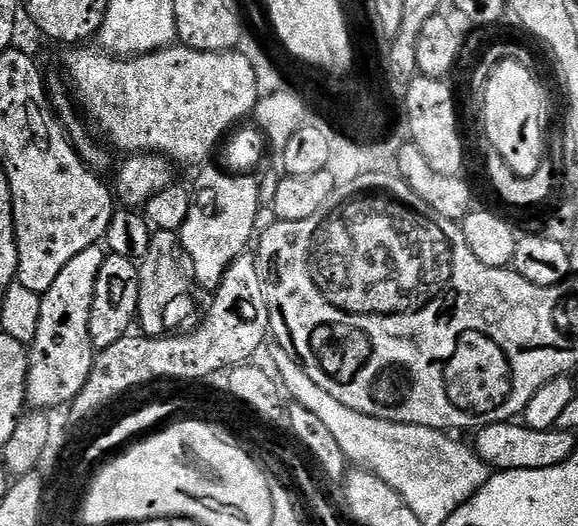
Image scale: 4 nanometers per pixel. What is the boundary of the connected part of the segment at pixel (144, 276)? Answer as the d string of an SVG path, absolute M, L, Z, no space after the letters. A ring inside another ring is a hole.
M155 232L151 236L147 254L138 265L136 321L139 326L142 324L141 332L147 337L164 337L171 331L189 326L189 321L199 316L198 293L200 289L194 280L192 259L184 251L181 236L178 233Z

